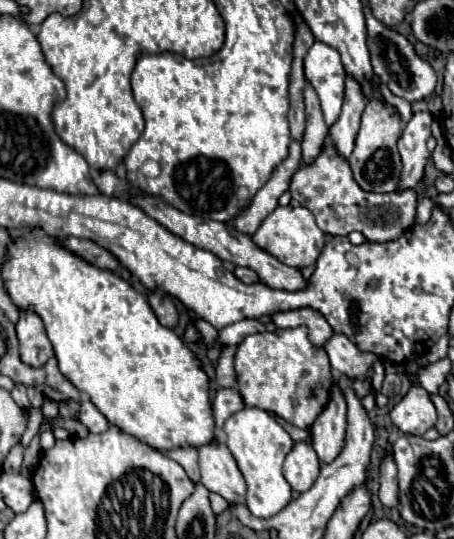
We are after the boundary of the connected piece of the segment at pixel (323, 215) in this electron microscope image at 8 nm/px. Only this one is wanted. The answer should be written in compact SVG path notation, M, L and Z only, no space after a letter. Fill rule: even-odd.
M328 145L322 155L314 161L314 165L304 165L292 177L290 193L302 207L314 213L316 225L330 235L350 235L352 231L364 233L368 241L386 243L404 235L408 227L414 225L416 217L416 191L408 189L402 193L368 193L358 187L352 177L348 161L336 155L334 147ZM320 189L320 191L318 191Z

